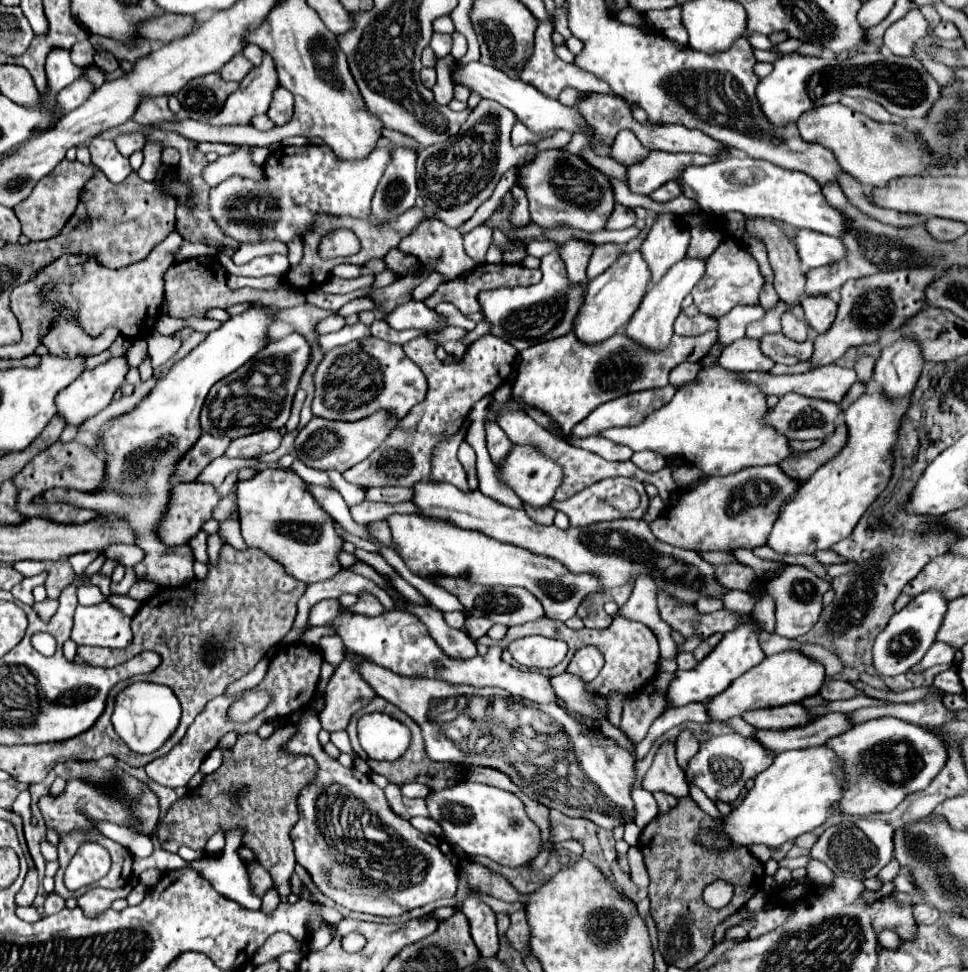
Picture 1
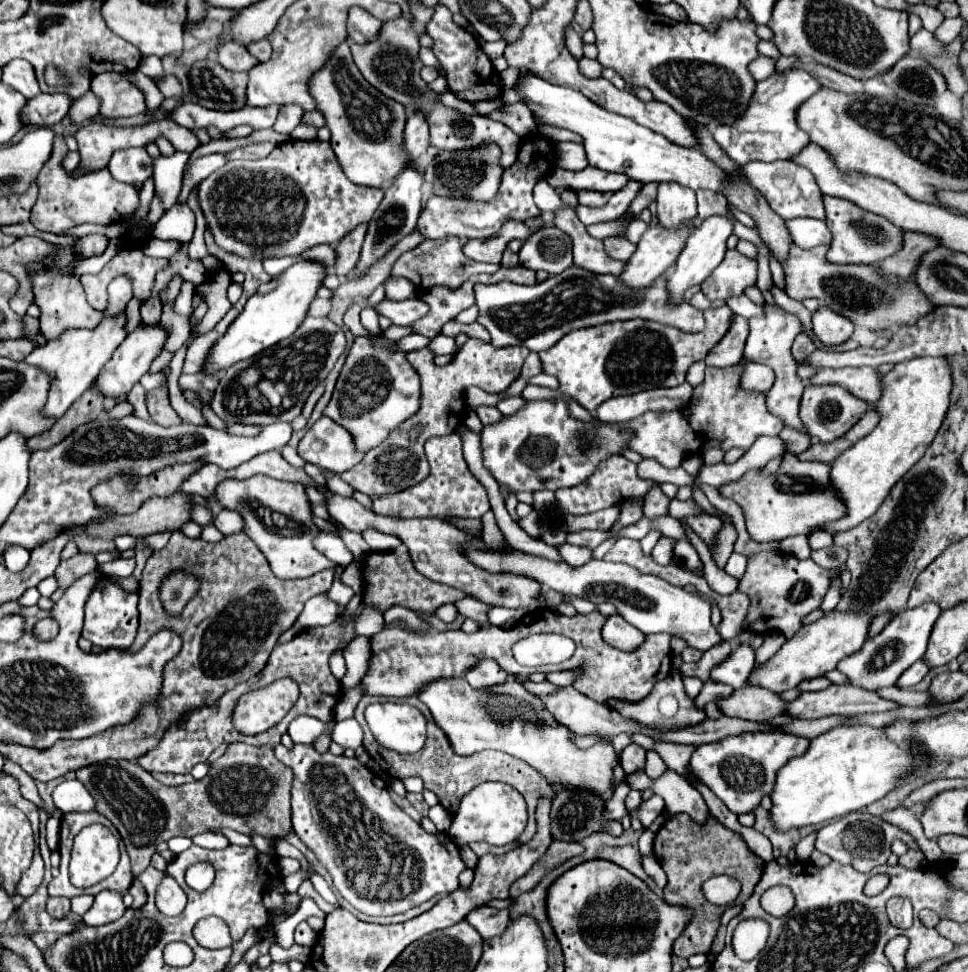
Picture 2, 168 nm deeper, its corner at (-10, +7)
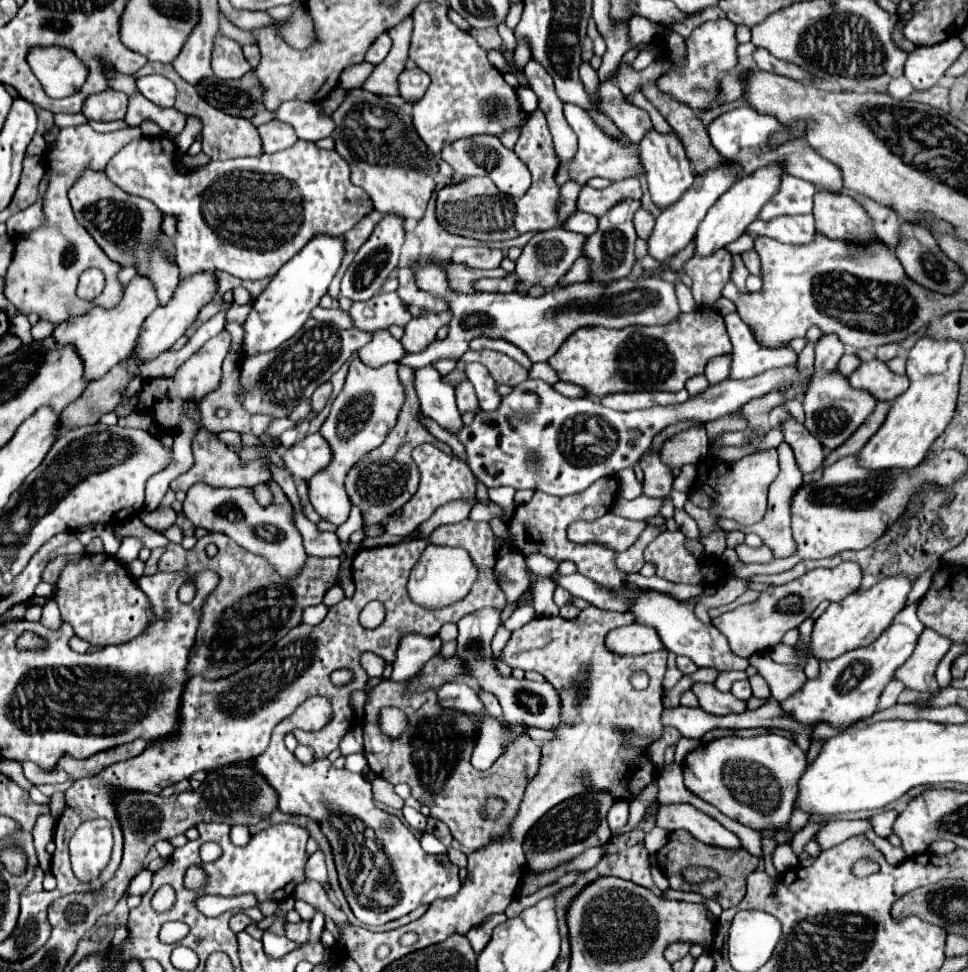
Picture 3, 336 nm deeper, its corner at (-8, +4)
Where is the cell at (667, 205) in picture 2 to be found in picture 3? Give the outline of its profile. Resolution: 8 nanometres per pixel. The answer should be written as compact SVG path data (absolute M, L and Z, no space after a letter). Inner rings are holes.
M651 130L645 134L645 138L639 142L641 158L645 164L645 176L649 182L649 192L651 200L661 208L673 206L691 186L693 186L693 168L691 162L683 150L681 140L675 134L659 134L657 130Z

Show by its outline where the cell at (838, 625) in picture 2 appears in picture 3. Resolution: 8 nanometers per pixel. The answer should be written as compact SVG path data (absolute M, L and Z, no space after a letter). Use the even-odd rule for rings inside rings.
M893 576L893 578L885 578L883 582L875 584L873 588L865 590L865 592L853 592L847 598L843 598L841 602L833 602L817 620L811 632L811 640L805 644L797 642L795 650L797 650L797 668L805 668L809 658L815 658L819 662L825 660L835 660L837 656L843 656L849 650L861 648L861 646L869 646L895 618L895 614L905 606L905 596L911 590L911 580L907 580L905 576Z

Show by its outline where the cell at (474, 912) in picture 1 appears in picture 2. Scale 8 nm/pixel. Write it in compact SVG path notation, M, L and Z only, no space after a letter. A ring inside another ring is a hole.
M491 907L473 909L467 915L467 923L473 929L477 929L477 933L483 939L491 939L491 937L497 937L499 933L503 933L503 929L509 925L509 911L507 909L491 909Z

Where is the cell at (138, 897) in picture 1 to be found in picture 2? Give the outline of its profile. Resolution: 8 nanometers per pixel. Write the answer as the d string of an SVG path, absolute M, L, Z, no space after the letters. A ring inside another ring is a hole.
M134 880L128 889L128 893L133 896L133 903L131 908L138 909L143 906L147 900L147 894L142 886L142 884L138 880Z

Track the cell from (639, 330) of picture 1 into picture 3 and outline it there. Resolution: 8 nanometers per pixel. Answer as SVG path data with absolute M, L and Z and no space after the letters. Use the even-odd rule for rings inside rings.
M771 164L767 168L761 168L759 172L753 172L741 180L737 180L707 212L705 220L701 222L697 234L695 234L695 256L711 256L713 252L725 248L727 244L731 244L733 240L737 240L745 228L757 218L757 214L761 212L763 204L767 200L771 200L771 196L777 192L779 186L779 178L781 178L781 168L777 164Z

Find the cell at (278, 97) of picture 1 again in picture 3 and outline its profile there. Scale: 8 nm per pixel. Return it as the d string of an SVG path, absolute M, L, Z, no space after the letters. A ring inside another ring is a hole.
M277 120L261 124L259 134L263 140L265 152L279 152L279 150L285 150L297 142L293 126L285 124L285 122L277 122Z

